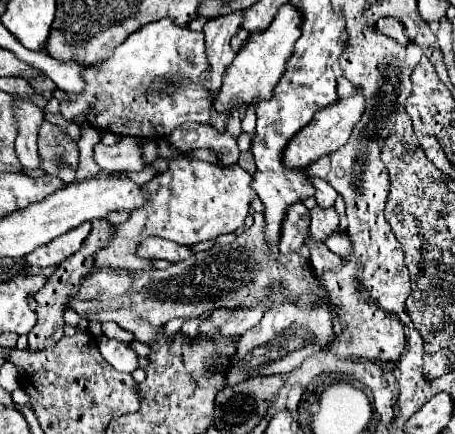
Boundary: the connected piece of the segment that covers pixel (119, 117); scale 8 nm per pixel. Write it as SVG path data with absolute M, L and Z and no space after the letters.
M160 19L132 33L112 51L110 57L102 59L102 63L86 65L82 73L86 85L82 93L66 93L68 99L60 101L60 115L68 123L86 121L94 129L140 139L160 139L188 121L206 125L210 121L210 91L202 81L206 67L204 35L190 31L188 27L180 27L170 19Z

